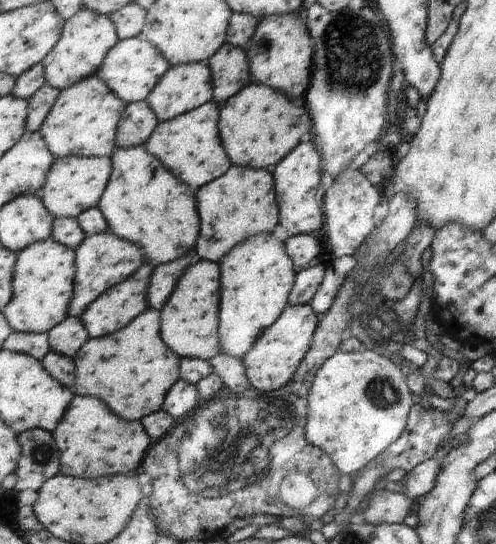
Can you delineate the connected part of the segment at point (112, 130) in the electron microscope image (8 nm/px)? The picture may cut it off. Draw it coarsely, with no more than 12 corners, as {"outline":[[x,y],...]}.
{"outline":[[93,76],[39,133],[55,158],[112,157],[127,105]]}

